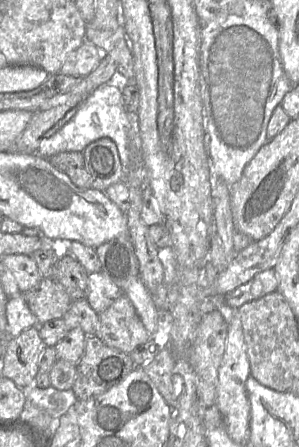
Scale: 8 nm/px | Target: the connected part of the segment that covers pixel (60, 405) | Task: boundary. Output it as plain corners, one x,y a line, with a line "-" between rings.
36,381
22,390
26,400
31,401
54,419
59,419
78,401
72,389
58,390
53,386
40,388
36,385

